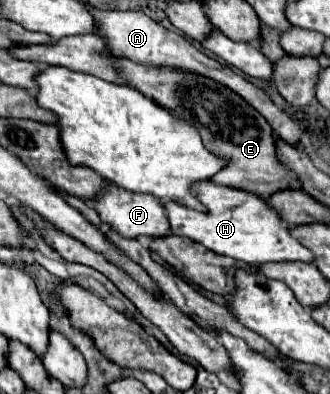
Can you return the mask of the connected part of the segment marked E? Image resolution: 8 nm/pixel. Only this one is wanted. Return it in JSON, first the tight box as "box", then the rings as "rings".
{"box":[114,57,302,197],"rings":[[[122,57],[114,61],[134,89],[194,125],[200,131],[204,145],[214,151],[214,155],[226,157],[230,161],[226,169],[214,175],[214,183],[246,189],[250,193],[258,193],[260,197],[268,197],[282,189],[302,189],[302,183],[298,181],[296,173],[286,169],[276,157],[276,141],[272,127],[250,105],[246,117],[246,101],[242,101],[242,97],[238,97],[234,91],[226,89],[224,85],[218,85],[216,81],[210,81],[208,77],[174,73],[174,69],[142,69],[142,65],[134,65],[132,61],[126,61]]]}

